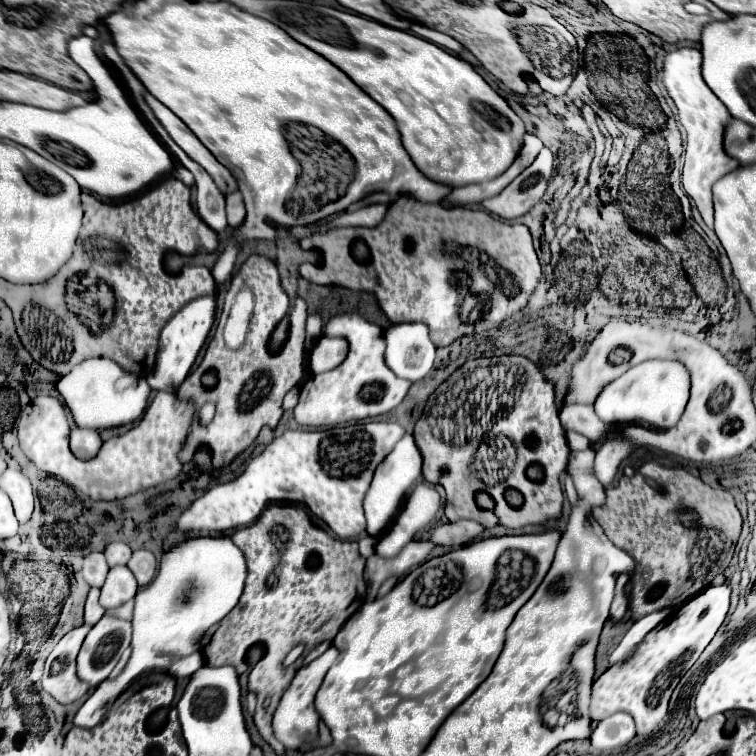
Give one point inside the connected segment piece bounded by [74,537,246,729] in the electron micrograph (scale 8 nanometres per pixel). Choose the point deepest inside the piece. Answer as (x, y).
(200, 580)

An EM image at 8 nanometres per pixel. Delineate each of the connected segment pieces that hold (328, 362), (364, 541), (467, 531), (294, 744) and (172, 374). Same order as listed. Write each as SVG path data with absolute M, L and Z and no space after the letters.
M322 335L308 357L310 363L310 371L316 373L324 373L324 371L332 371L334 367L338 367L348 353L348 341L340 339L340 337L326 337Z
M362 535L362 539L358 541L358 545L360 545L360 555L368 559L370 555L374 555L374 545L376 545L376 539L374 539L374 537L370 537L370 535Z
M462 519L462 521L456 521L456 523L438 525L432 531L430 541L434 541L436 545L446 545L446 547L466 545L468 541L478 537L482 531L484 531L484 527L480 523L470 521L470 519Z
M330 647L324 655L320 655L318 659L314 659L312 663L304 665L296 677L292 679L290 687L286 689L286 693L282 695L282 701L274 713L274 721L272 721L272 727L274 727L274 735L280 743L284 743L284 747L288 749L298 749L302 743L308 743L308 741L314 741L318 737L318 723L320 723L320 717L314 709L314 695L318 691L318 687L322 685L322 679L326 675L326 671L330 669L330 665L336 661L338 657L338 649L336 647Z
M216 291L212 295L202 295L196 297L194 301L190 301L188 305L184 305L184 309L180 309L162 329L160 333L160 347L158 347L158 355L156 355L156 367L153 373L147 376L147 381L156 391L170 391L174 393L178 389L178 385L186 379L188 371L192 369L198 351L202 349L206 335L214 323L214 313L216 313Z

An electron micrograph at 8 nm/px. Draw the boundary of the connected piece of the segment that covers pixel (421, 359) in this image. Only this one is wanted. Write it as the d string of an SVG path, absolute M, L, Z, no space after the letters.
M424 323L392 324L385 330L385 363L398 377L412 383L426 377L434 363L434 343Z

